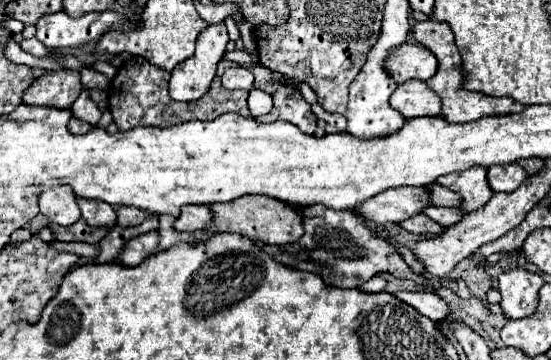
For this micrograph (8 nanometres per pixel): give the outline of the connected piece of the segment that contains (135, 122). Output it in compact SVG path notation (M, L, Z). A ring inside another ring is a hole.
M141 56L129 58L119 66L117 76L109 84L109 110L113 114L113 122L117 124L117 128L121 132L127 132L135 126L167 128L167 126L183 124L189 120L215 120L217 116L221 116L225 112L237 112L241 116L251 116L249 108L247 108L249 90L225 90L221 86L221 74L229 66L235 66L235 62L227 62L227 60L219 62L219 70L217 70L217 76L211 84L211 92L207 92L207 96L203 100L175 102L167 94L169 76L171 76L169 72L155 68L151 62L143 60Z

